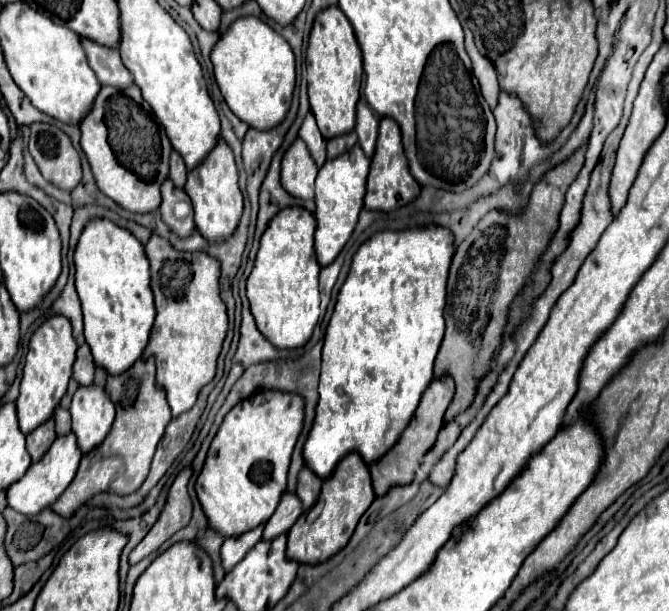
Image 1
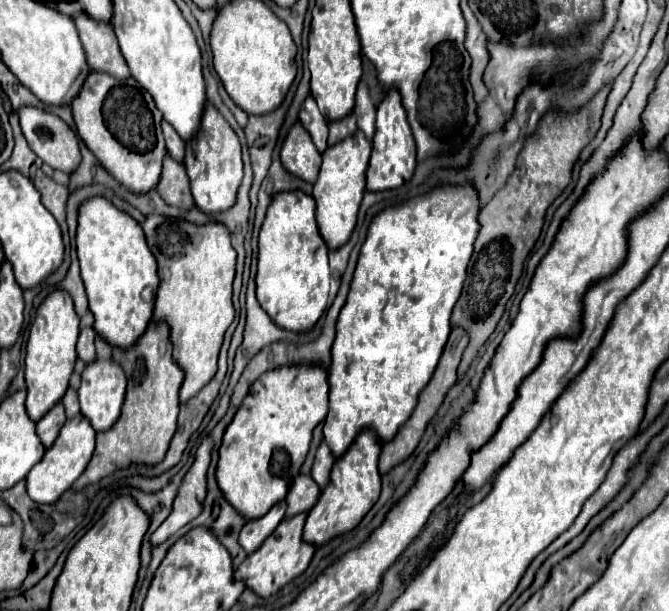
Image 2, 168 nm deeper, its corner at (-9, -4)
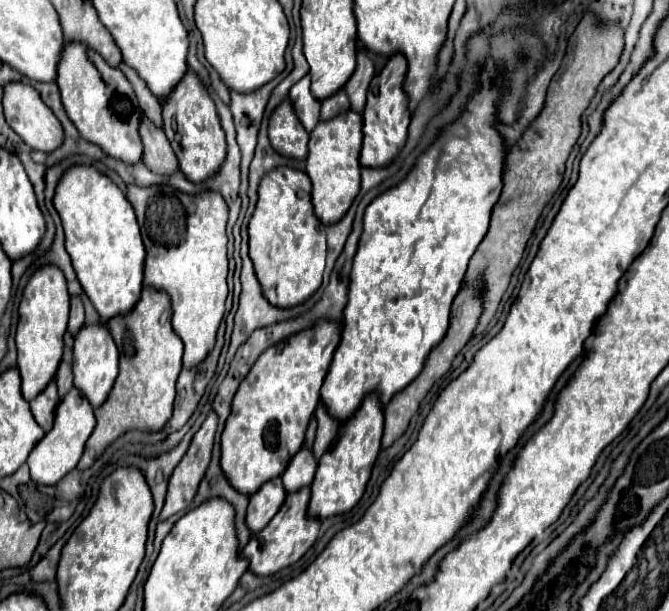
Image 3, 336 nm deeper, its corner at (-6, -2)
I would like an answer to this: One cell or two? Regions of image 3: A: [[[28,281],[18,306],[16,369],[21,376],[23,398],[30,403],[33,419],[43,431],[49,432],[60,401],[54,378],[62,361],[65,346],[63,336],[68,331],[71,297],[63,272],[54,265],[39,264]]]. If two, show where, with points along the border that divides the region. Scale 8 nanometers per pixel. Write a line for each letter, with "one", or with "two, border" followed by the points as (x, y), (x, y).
A: two, border (53, 381), (41, 392), (30, 402)

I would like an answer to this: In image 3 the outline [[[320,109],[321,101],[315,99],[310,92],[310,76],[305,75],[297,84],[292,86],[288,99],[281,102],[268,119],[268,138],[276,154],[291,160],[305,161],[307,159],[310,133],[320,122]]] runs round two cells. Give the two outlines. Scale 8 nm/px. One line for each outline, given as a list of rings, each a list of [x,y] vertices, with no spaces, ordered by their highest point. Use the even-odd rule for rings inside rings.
[[[305,75],[289,91],[288,100],[292,102],[295,115],[300,120],[307,133],[315,130],[320,122],[321,101],[314,98],[310,92],[310,76]]]
[[[285,99],[268,119],[268,138],[276,154],[291,160],[306,160],[310,133],[295,115],[292,102]]]

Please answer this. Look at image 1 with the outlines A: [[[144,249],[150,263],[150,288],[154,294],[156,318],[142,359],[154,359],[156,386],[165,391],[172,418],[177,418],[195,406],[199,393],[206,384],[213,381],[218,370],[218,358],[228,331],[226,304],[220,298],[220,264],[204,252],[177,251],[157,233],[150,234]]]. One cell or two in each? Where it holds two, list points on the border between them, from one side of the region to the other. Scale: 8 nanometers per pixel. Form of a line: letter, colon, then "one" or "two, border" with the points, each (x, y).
A: one

